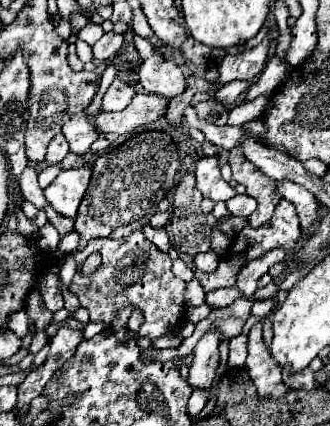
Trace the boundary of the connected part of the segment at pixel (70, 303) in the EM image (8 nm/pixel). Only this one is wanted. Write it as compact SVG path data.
M61 284L61 294L63 294L63 298L65 298L65 308L69 310L69 314L75 314L75 312L81 308L81 304L79 304L77 296L75 296L75 294L71 294L63 284Z

